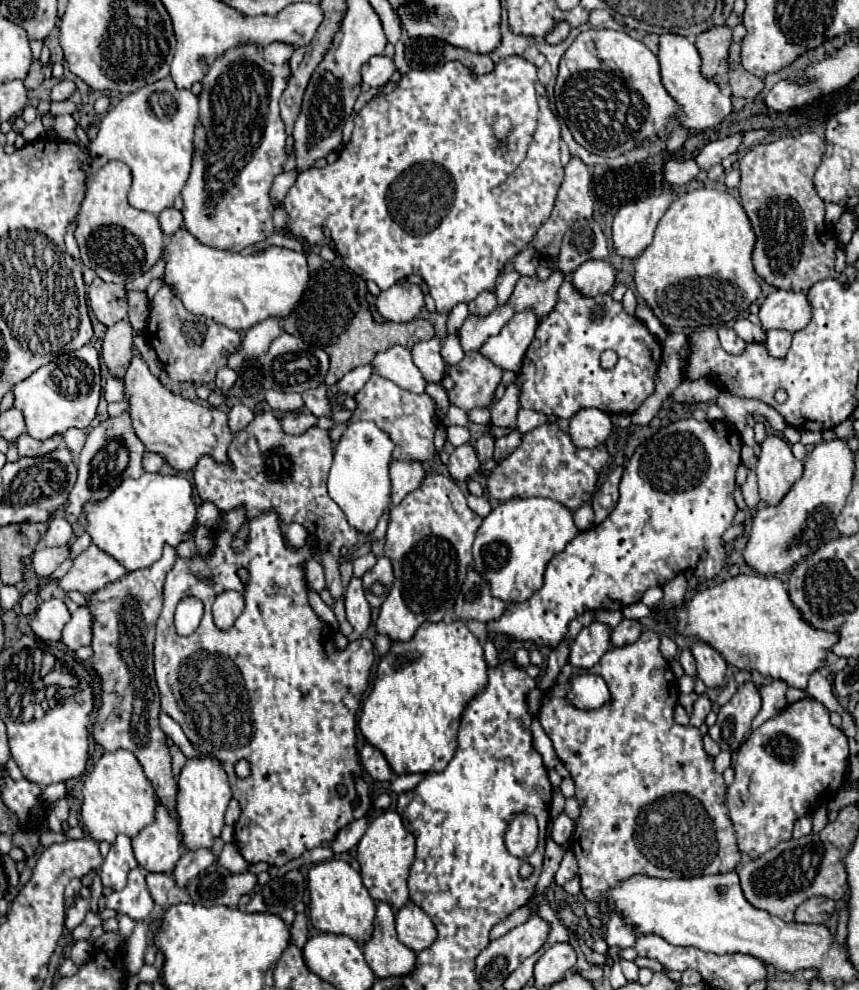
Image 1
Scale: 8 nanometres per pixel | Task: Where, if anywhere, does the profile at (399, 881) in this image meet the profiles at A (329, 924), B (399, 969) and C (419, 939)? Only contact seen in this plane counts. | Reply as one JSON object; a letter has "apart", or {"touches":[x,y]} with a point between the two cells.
{"A":{"touches":[366,887]},"B":{"touches":[386,903]},"C":{"touches":[402,906]}}

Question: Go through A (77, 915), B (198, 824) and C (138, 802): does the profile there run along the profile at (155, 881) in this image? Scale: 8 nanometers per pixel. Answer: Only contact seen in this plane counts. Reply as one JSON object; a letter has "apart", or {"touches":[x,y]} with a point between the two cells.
{"A":"apart","B":"apart","C":"apart"}

